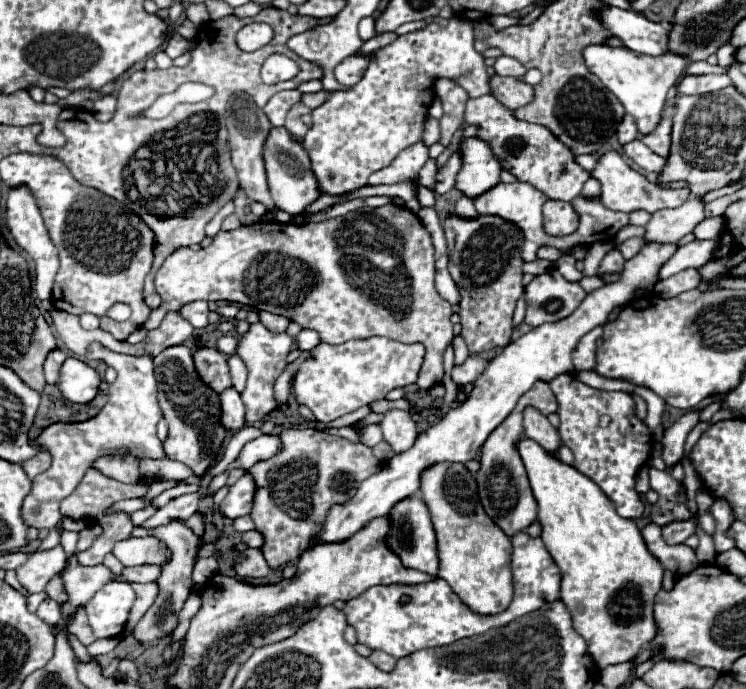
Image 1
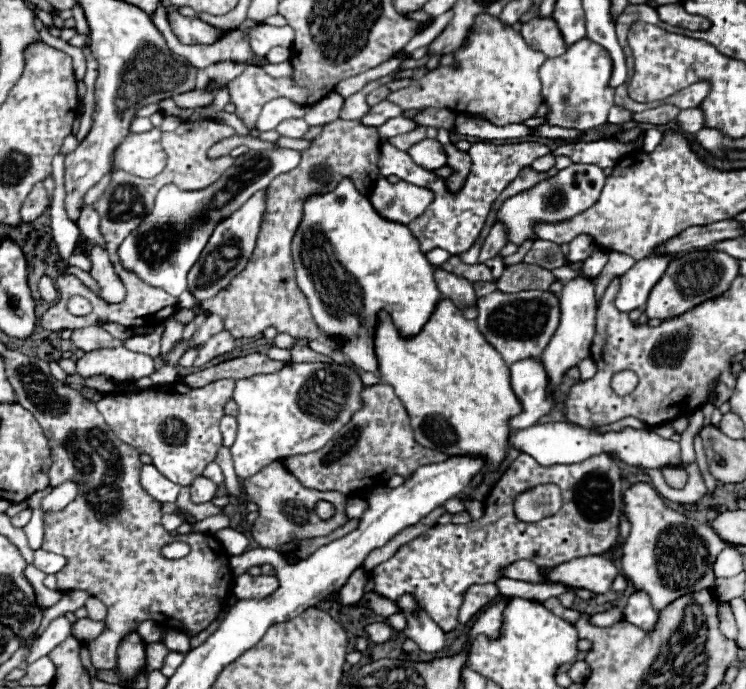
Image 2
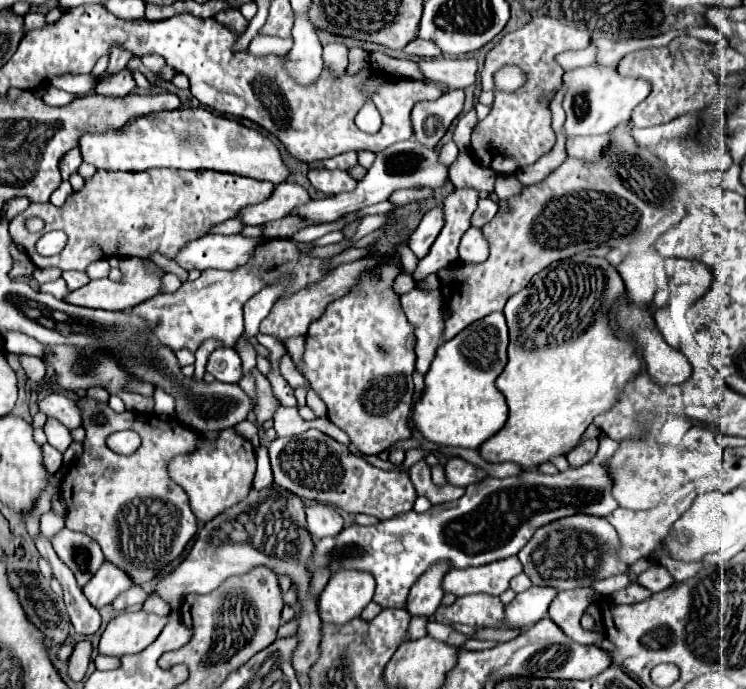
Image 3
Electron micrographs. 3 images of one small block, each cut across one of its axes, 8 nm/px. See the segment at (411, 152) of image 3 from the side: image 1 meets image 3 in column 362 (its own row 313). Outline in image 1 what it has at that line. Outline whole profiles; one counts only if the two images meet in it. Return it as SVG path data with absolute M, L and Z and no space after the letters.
M196 300L194 304L184 304L178 308L178 314L188 320L194 328L204 328L208 326L208 302L206 300Z

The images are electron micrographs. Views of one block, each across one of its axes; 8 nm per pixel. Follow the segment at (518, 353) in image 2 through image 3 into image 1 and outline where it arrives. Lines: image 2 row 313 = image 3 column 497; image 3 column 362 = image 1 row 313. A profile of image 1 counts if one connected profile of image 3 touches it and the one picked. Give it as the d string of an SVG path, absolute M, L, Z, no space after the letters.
M558 270L540 274L524 288L524 300L528 304L526 324L536 328L540 324L558 322L570 316L584 298L586 292L582 286L564 280Z

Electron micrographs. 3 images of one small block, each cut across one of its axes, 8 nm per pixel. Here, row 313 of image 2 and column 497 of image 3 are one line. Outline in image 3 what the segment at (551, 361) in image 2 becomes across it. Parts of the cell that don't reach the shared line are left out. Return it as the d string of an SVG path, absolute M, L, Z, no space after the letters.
M512 556L486 566L450 570L442 580L442 588L444 594L454 594L458 598L468 594L480 594L480 592L498 596L508 590L510 580L520 572L522 572L522 564L516 556Z

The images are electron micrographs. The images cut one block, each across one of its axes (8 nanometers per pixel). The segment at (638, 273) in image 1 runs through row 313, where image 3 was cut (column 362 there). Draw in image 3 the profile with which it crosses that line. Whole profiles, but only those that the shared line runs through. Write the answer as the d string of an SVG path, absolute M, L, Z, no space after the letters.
M352 570L338 572L330 578L328 586L320 596L320 620L336 626L348 624L354 618L360 618L362 610L372 602L372 594L374 580L370 574Z

